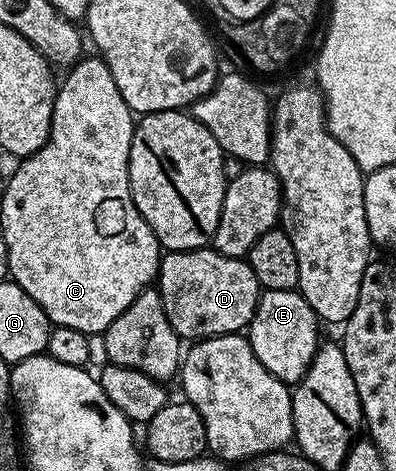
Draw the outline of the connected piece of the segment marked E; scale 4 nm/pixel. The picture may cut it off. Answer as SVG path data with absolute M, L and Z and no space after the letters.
M299 289L264 290L260 295L252 321L246 327L246 337L254 348L254 356L275 378L286 384L295 384L316 358L316 349L322 341L322 323L314 308L304 299Z

